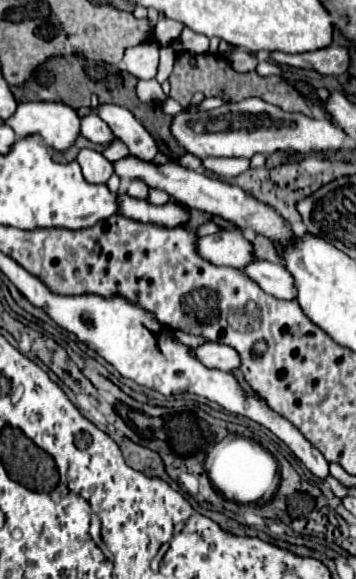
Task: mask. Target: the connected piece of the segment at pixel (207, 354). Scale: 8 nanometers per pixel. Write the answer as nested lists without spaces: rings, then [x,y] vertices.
[[[204,342],[200,346],[192,346],[190,354],[194,354],[204,366],[218,368],[218,370],[234,370],[240,366],[240,356],[226,344],[212,344]]]

